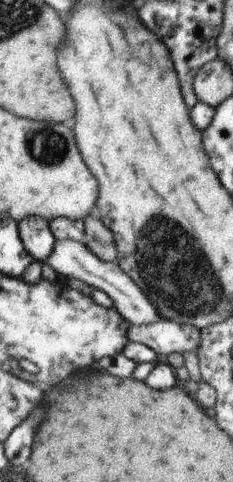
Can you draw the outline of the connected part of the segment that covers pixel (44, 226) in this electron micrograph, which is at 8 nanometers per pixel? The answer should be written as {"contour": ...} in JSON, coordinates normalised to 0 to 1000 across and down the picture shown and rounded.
{"contour":[[[116,450],[82,465],[90,506],[146,541],[189,544],[219,527],[236,500],[206,461],[167,450]]]}

